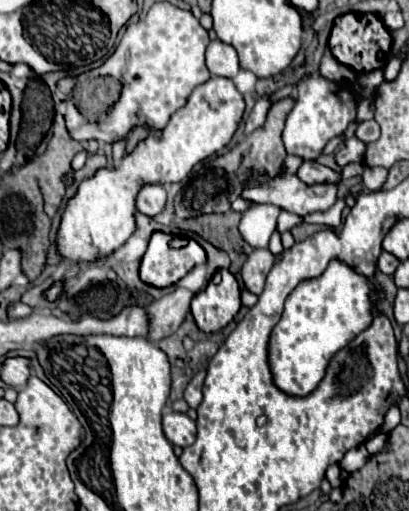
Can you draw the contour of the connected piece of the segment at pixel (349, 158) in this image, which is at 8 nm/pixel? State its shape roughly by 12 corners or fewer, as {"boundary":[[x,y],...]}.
{"boundary":[[351,136],[337,152],[337,164],[361,162],[365,142]]}

